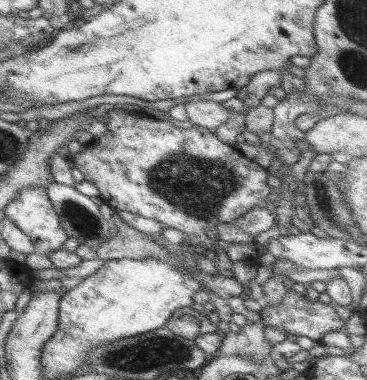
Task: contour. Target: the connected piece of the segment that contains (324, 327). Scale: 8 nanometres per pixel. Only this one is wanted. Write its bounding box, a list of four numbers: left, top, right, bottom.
[262,289,345,342]

